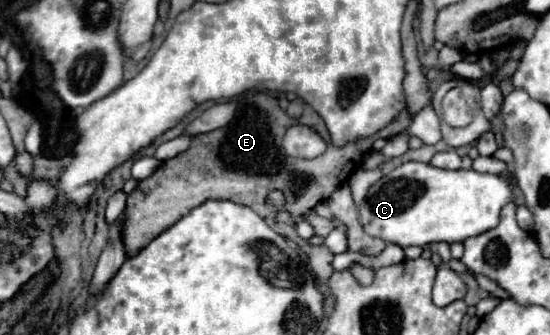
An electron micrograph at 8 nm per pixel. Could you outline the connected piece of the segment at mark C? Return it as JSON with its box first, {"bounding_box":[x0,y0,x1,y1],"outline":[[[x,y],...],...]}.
{"bounding_box":[359,161,513,247],"outline":[[[407,161],[395,167],[391,173],[383,175],[375,185],[371,185],[367,197],[359,205],[359,223],[363,225],[365,233],[377,239],[383,239],[385,243],[395,243],[401,247],[411,245],[429,245],[437,241],[465,241],[467,237],[485,233],[487,229],[493,229],[499,223],[501,207],[507,205],[513,199],[511,183],[499,175],[491,173],[477,173],[477,171],[445,171],[435,169],[433,165],[419,163],[419,161]]]}

